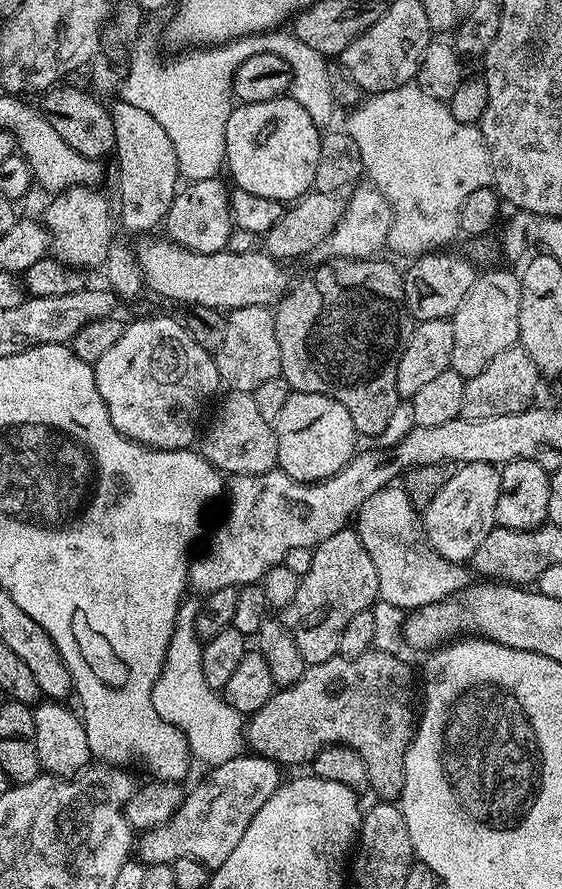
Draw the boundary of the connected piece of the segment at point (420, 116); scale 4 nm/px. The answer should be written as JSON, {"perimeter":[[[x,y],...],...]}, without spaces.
{"perimeter":[[[413,82],[403,84],[394,90],[386,90],[385,92],[377,92],[369,95],[365,104],[360,104],[348,116],[348,125],[346,131],[350,138],[354,138],[354,142],[358,142],[358,150],[362,154],[362,162],[364,163],[364,171],[367,177],[374,183],[375,187],[385,196],[392,205],[392,225],[390,226],[387,247],[393,248],[400,256],[408,256],[407,258],[415,258],[425,255],[433,250],[446,246],[455,235],[460,232],[460,211],[462,210],[462,202],[466,202],[473,190],[489,187],[493,183],[492,178],[492,159],[488,153],[488,147],[484,141],[484,135],[480,133],[476,124],[467,124],[466,122],[458,122],[448,109],[447,103],[443,100],[436,99],[428,90],[425,90],[419,83]]]}

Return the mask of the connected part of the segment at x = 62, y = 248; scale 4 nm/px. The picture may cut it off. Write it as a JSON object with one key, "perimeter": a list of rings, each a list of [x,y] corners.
{"perimeter":[[[77,186],[57,192],[49,199],[52,201],[42,215],[43,223],[50,233],[51,247],[55,255],[66,264],[99,269],[107,262],[108,248],[114,244],[114,208],[108,205],[102,193],[96,191],[100,190],[92,186]]]}

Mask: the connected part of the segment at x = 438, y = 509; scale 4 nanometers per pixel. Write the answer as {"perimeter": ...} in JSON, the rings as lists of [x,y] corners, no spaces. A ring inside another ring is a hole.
{"perimeter":[[[490,463],[459,465],[437,497],[423,509],[424,532],[430,546],[444,559],[454,563],[467,563],[478,550],[486,535],[495,528],[501,476]]]}

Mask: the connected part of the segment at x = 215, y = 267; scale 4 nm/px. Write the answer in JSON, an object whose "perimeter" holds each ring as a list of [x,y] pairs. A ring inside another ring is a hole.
{"perimeter":[[[149,235],[141,239],[141,244],[135,245],[136,256],[140,262],[143,281],[147,287],[152,287],[160,296],[168,300],[177,300],[184,306],[199,306],[201,308],[214,308],[217,310],[231,310],[242,306],[275,305],[289,291],[290,281],[284,273],[285,265],[263,250],[257,252],[195,252],[176,243],[175,240],[165,238],[163,235]]]}

